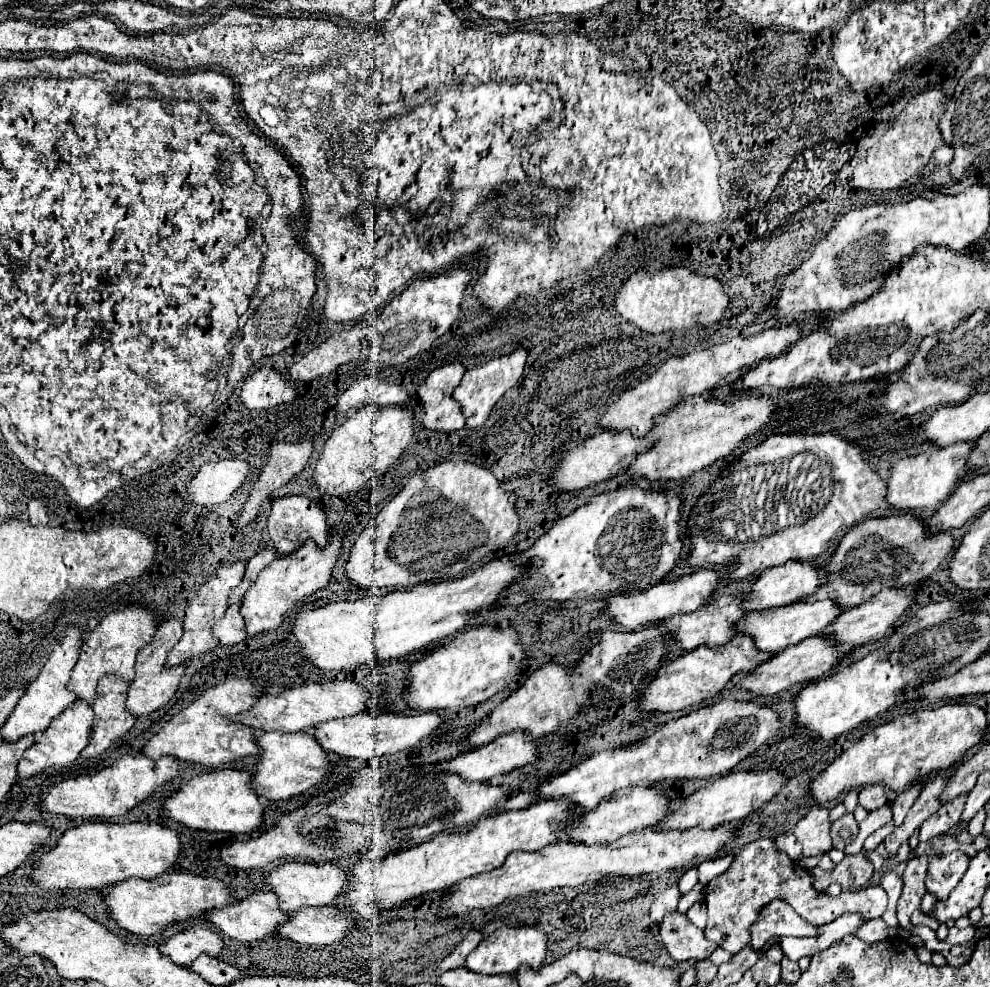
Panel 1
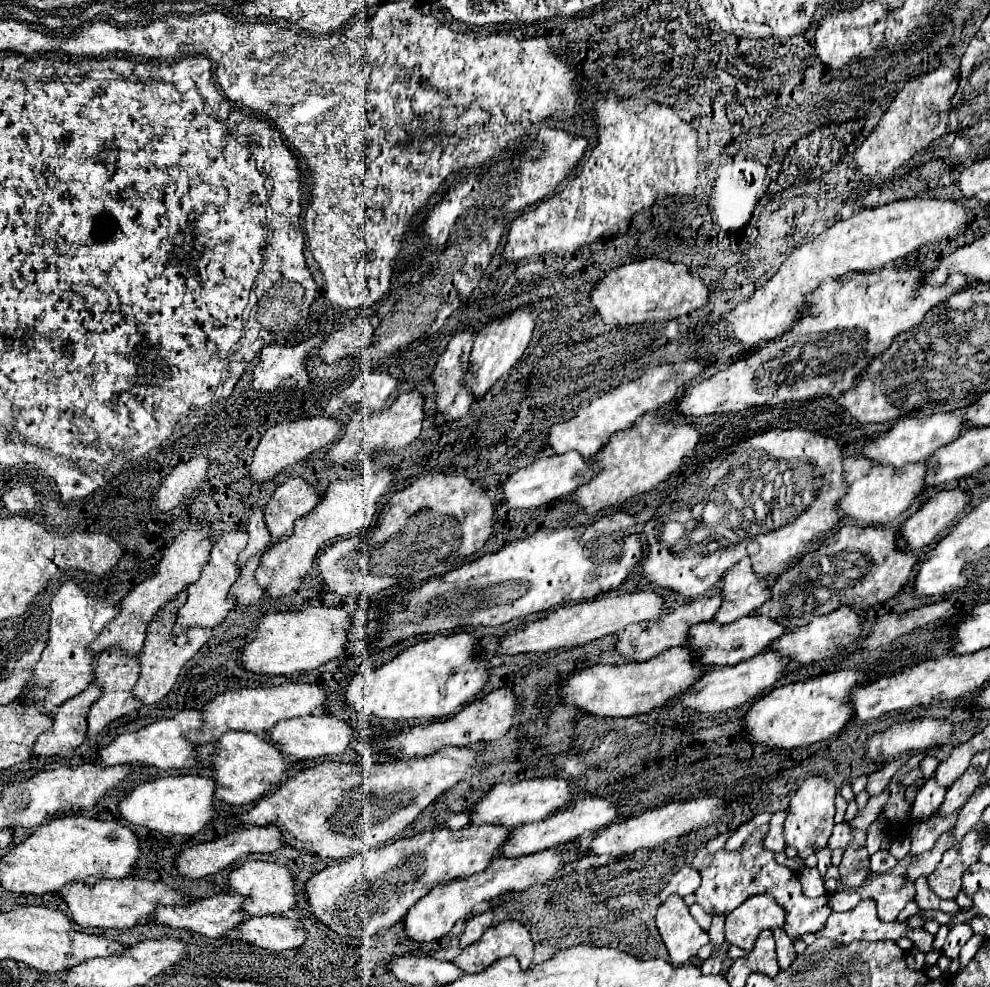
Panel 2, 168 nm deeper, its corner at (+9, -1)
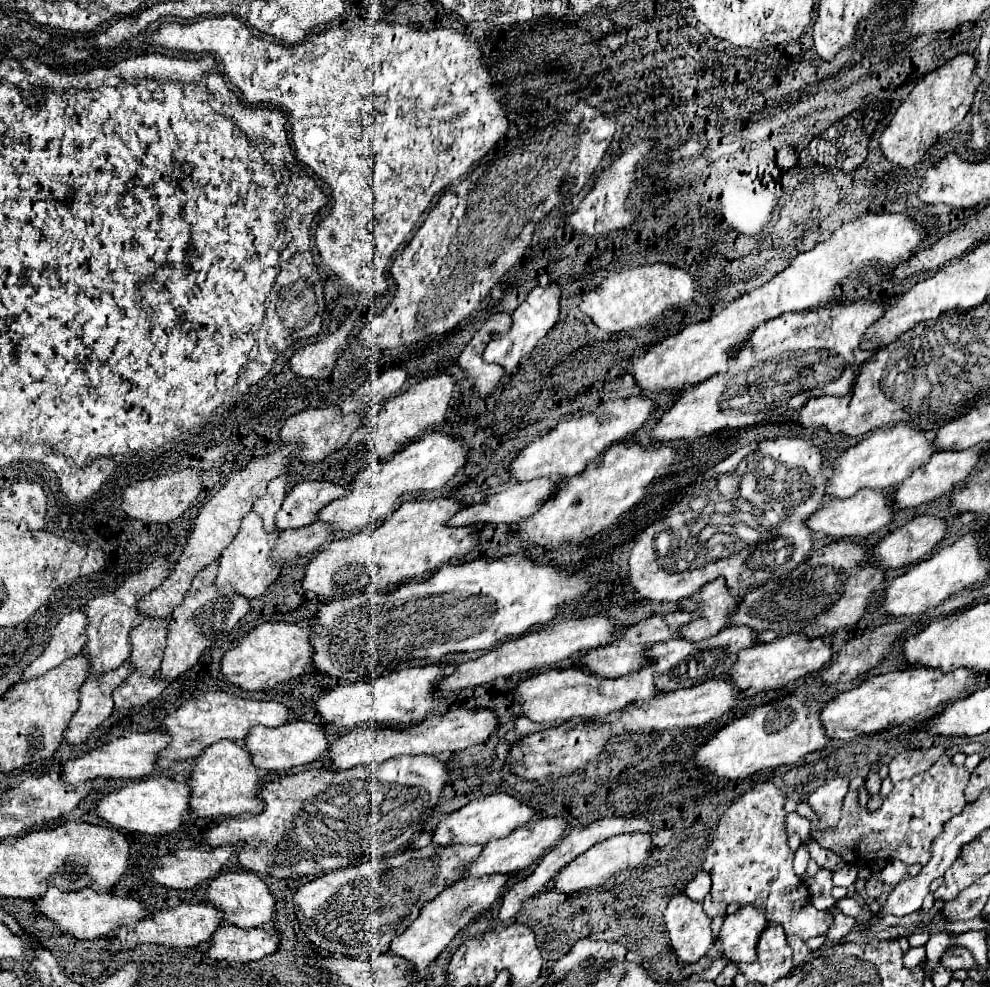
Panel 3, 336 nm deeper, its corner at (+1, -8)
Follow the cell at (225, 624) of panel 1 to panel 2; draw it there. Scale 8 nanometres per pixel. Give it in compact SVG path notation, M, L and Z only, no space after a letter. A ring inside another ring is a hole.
M255 557L253 561L247 561L247 565L241 569L241 575L239 579L233 583L231 587L231 599L235 597L235 605L239 607L251 607L253 603L257 603L261 599L261 589L257 589L255 581L253 581L253 573L255 573L255 567L259 563L261 557Z

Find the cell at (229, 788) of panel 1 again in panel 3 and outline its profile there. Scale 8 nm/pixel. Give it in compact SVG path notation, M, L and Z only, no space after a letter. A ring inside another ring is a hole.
M149 776L145 780L129 782L99 800L99 818L115 828L141 834L165 834L177 830L189 816L189 788L171 778Z

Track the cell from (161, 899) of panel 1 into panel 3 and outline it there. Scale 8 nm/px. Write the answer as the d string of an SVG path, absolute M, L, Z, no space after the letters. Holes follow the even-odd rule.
M49 888L43 896L33 900L37 916L51 920L61 934L73 936L77 940L95 940L95 938L111 938L117 928L133 926L137 920L149 916L145 904L135 898L121 898L113 894L97 894L91 888L83 888L81 892L61 892L59 888Z

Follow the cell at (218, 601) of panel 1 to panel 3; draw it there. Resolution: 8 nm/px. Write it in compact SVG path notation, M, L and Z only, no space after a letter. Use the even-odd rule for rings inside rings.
M249 512L247 516L243 516L241 526L237 536L233 538L233 542L225 548L225 552L221 554L221 564L219 564L219 572L217 572L217 584L225 586L233 586L241 596L251 598L259 598L279 576L281 568L277 562L273 562L271 552L275 546L275 540L279 538L279 530L273 528L273 532L263 530L263 520L259 514Z

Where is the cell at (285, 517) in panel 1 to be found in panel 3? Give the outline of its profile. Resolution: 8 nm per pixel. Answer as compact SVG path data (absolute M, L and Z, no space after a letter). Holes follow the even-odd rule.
M305 480L293 486L289 496L285 498L281 510L275 516L275 524L279 530L303 528L317 520L317 514L333 500L345 496L349 486L337 486L333 482L313 482Z

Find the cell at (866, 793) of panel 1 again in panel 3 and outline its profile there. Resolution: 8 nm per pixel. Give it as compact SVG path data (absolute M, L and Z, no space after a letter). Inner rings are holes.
M931 748L931 750L913 750L903 752L895 756L889 764L889 778L891 782L899 782L903 778L913 778L915 774L927 772L943 754L943 748Z

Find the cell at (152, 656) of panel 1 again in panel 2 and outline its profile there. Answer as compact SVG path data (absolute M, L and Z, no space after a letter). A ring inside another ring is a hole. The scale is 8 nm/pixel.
M185 591L179 597L175 597L165 609L161 609L161 613L157 613L157 617L153 617L153 621L149 623L143 651L137 657L139 659L139 665L141 665L141 673L139 673L137 685L133 687L133 697L139 699L143 705L153 705L153 703L161 701L171 691L171 687L173 687L173 683L175 683L181 667L211 637L211 631L209 629L189 629L181 637L171 637L171 629L173 629L173 623L177 619L177 611L183 605L183 597L185 597Z

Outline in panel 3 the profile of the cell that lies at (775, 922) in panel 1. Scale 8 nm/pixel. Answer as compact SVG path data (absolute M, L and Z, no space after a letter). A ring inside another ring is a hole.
M743 906L739 908L735 914L729 914L717 934L717 938L721 940L721 956L727 958L729 962L735 962L735 964L741 964L741 962L753 962L757 958L757 940L761 936L761 932L765 930L767 926L767 920L765 920L765 914L759 910L759 908L753 908L753 906Z

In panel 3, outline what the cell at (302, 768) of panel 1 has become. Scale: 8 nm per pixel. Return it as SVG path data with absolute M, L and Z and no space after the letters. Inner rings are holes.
M221 740L213 744L213 748L205 748L195 760L189 772L189 812L199 818L211 816L241 816L241 814L257 814L261 812L259 792L259 768L253 768L249 754L241 750L239 744L231 740Z

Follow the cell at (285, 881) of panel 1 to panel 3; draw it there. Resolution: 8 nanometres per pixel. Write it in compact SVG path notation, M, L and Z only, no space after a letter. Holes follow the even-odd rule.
M227 872L227 874L219 874L217 878L211 880L209 888L207 888L207 902L213 904L219 912L223 912L223 920L229 924L235 924L239 928L257 928L257 926L265 926L273 922L275 916L275 900L271 896L271 892L267 890L265 882L259 880L259 876L255 872Z

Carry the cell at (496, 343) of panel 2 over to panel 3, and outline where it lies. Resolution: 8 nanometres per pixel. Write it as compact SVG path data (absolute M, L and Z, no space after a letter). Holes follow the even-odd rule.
M551 282L545 288L543 286L533 288L527 294L527 298L523 300L523 304L511 314L513 316L511 330L505 336L499 336L499 338L489 342L489 346L485 350L485 360L503 364L505 370L511 372L519 364L519 360L523 356L527 356L535 348L535 344L557 324L557 318L559 318L559 296L561 296L561 290L559 290L557 282Z

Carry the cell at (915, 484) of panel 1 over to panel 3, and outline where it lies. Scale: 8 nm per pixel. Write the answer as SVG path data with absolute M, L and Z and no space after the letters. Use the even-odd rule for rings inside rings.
M857 492L857 496L851 496L849 500L825 500L823 506L813 512L807 520L805 526L811 532L821 532L833 540L839 538L865 538L871 532L883 530L889 526L889 522L893 520L893 512L895 508L889 504L889 500L885 500L885 492Z

